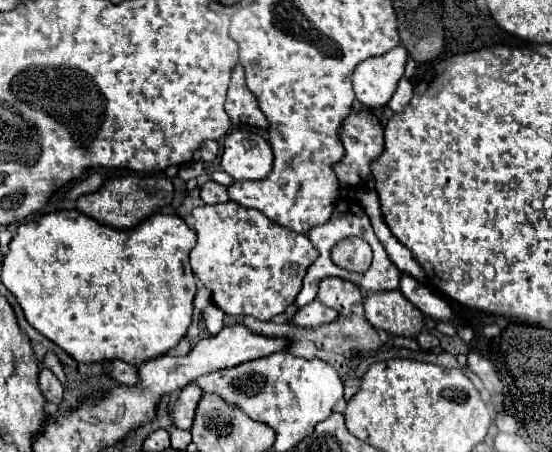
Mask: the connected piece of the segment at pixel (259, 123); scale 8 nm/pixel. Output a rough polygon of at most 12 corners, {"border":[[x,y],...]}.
{"border":[[233,68],[225,112],[235,126],[267,128],[267,118],[245,84]]}

